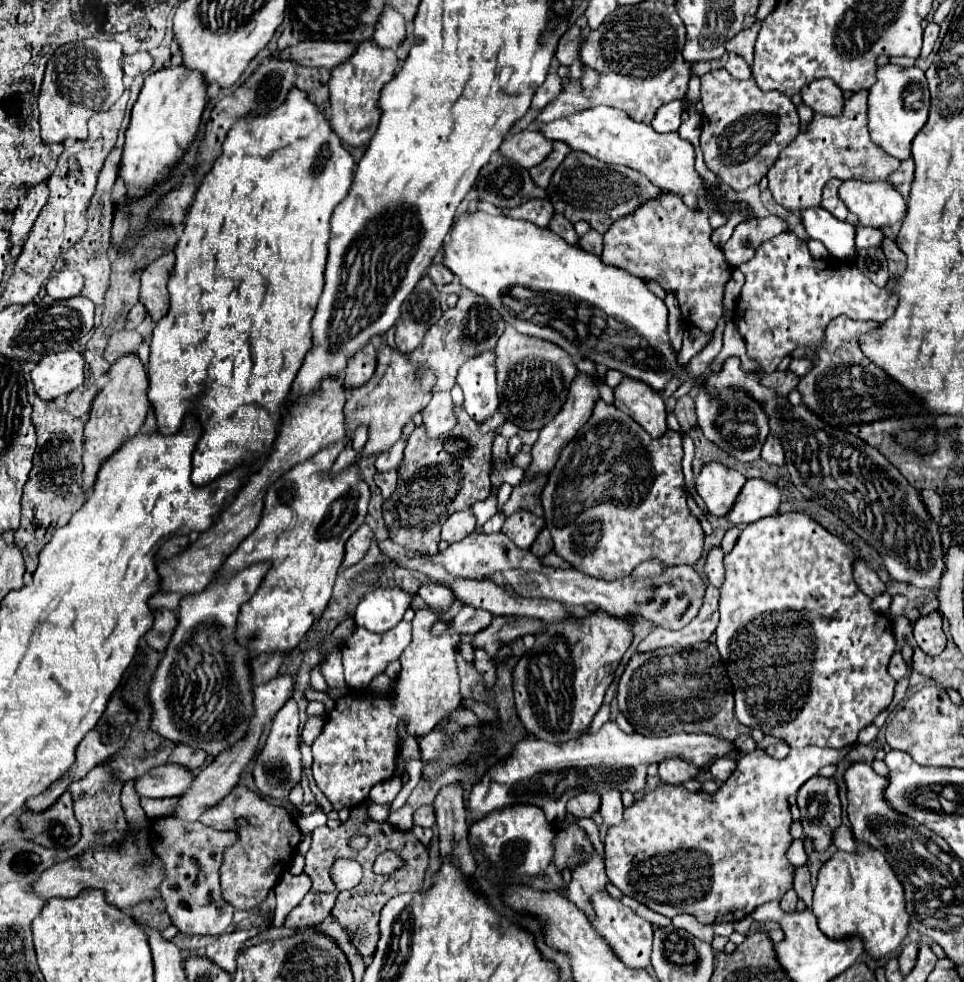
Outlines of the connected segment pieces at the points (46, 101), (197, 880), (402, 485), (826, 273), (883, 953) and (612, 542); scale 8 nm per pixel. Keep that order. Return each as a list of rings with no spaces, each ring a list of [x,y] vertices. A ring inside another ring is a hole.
[[[82,39],[72,41],[54,51],[48,59],[42,89],[38,95],[38,109],[40,109],[40,135],[44,143],[64,143],[64,141],[78,141],[86,139],[86,121],[98,113],[108,111],[120,95],[124,93],[122,85],[122,47],[110,39]],[[102,77],[104,77],[104,91],[108,97],[102,101]]]
[[[152,819],[152,831],[150,831],[150,841],[158,857],[162,857],[166,865],[166,881],[162,883],[160,891],[166,903],[166,911],[172,917],[172,923],[180,929],[180,933],[196,933],[196,935],[220,935],[224,933],[230,923],[232,923],[232,913],[234,907],[222,899],[220,893],[220,865],[222,865],[222,853],[226,847],[234,843],[232,831],[212,831],[212,827],[206,827],[198,821],[188,823],[188,821],[160,821],[154,823]]]
[[[460,411],[458,417],[460,423],[446,437],[430,439],[424,425],[420,425],[408,439],[404,461],[398,469],[398,487],[382,505],[390,539],[402,547],[436,555],[440,551],[440,517],[446,519],[452,513],[472,507],[476,501],[484,501],[490,495],[490,451],[498,435],[496,429],[504,425],[506,419],[500,411],[486,419],[486,423],[476,423],[464,411]]]
[[[790,231],[780,233],[778,237],[762,243],[756,249],[754,257],[742,263],[738,269],[744,273],[746,283],[742,287],[742,293],[736,305],[736,327],[746,341],[748,357],[760,363],[762,367],[760,373],[776,371],[778,363],[786,355],[790,355],[796,347],[820,345],[824,339],[824,329],[834,317],[846,315],[856,321],[884,323],[886,319],[890,319],[898,303],[898,299],[894,299],[894,295],[888,289],[880,289],[870,279],[866,279],[866,275],[860,273],[854,263],[844,263],[840,259],[828,259],[828,261],[812,259],[812,255],[808,253],[806,241],[798,239]]]
[[[858,843],[858,853],[838,851],[830,857],[814,887],[812,913],[818,917],[820,931],[830,939],[850,939],[860,935],[866,943],[866,955],[874,961],[890,959],[900,949],[908,933],[908,913],[904,889],[884,855],[864,843]]]
[[[598,401],[596,407],[594,407],[594,413],[592,417],[588,419],[588,423],[574,435],[574,439],[562,449],[554,469],[550,471],[548,475],[548,481],[542,489],[542,495],[540,495],[540,503],[544,507],[544,523],[546,523],[546,529],[550,531],[552,539],[554,539],[554,551],[566,559],[574,569],[586,573],[586,575],[594,575],[598,579],[604,579],[604,581],[614,581],[614,579],[622,579],[622,577],[628,577],[636,565],[644,563],[644,561],[650,561],[650,559],[658,559],[662,561],[666,567],[672,567],[672,565],[680,565],[680,563],[686,563],[686,565],[694,565],[700,557],[702,557],[702,551],[704,551],[704,531],[700,527],[700,521],[692,515],[692,511],[688,509],[688,503],[686,503],[686,491],[684,491],[684,475],[682,475],[682,435],[668,429],[660,441],[652,439],[634,419],[630,419],[630,415],[618,411],[614,405],[606,405],[604,401]]]

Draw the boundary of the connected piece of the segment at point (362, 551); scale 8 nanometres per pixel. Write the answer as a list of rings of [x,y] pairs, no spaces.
[[[364,523],[346,543],[346,555],[342,561],[342,569],[356,565],[366,555],[370,543],[372,543],[372,529]]]

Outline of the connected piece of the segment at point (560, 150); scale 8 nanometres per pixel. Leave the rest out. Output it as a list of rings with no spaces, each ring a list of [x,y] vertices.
[[[556,141],[552,153],[540,165],[536,165],[536,167],[530,169],[530,177],[534,179],[534,183],[538,187],[544,187],[546,189],[552,173],[556,171],[556,167],[564,161],[564,155],[568,155],[568,153],[570,153],[570,147],[566,143],[562,143],[562,141]]]

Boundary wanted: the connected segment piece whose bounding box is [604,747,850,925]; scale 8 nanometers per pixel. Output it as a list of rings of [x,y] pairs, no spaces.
[[[804,747],[804,749],[792,749],[790,755],[786,759],[774,759],[770,755],[766,755],[764,751],[750,751],[746,755],[742,755],[738,759],[738,765],[734,769],[734,773],[720,785],[718,791],[714,793],[706,793],[706,791],[696,791],[690,793],[684,787],[666,787],[666,785],[658,785],[656,789],[648,791],[642,799],[634,801],[632,807],[628,807],[624,811],[624,819],[622,823],[614,825],[608,829],[606,839],[604,839],[604,853],[606,853],[606,875],[608,879],[628,897],[634,897],[636,901],[644,903],[646,907],[650,907],[652,911],[666,915],[666,917],[676,917],[680,913],[688,913],[692,917],[696,917],[700,923],[712,925],[712,923],[724,923],[724,921],[740,921],[746,915],[750,915],[756,907],[768,903],[768,901],[778,901],[788,889],[792,889],[792,881],[794,881],[794,867],[790,865],[790,861],[786,859],[786,851],[792,843],[792,835],[790,835],[790,823],[792,823],[792,815],[790,815],[790,805],[788,805],[788,797],[794,795],[810,777],[814,777],[818,773],[820,767],[824,765],[834,765],[840,761],[840,757],[848,751],[850,747],[842,749],[842,751],[834,751],[834,749],[818,749],[818,747]]]

